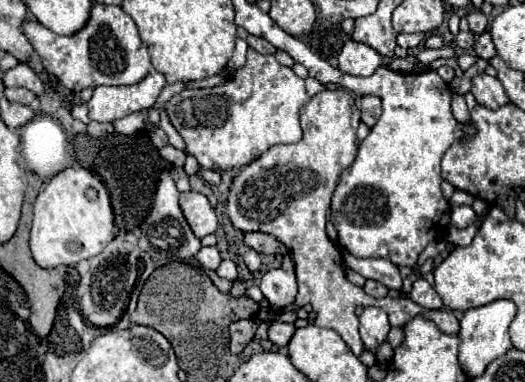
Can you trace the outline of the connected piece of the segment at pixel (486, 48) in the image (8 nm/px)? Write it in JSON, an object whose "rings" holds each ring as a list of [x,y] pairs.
{"rings":[[[483,32],[483,34],[479,36],[479,40],[475,42],[475,52],[477,52],[477,56],[483,58],[483,60],[491,60],[493,56],[497,56],[489,32]]]}

